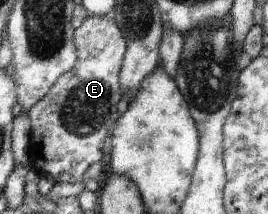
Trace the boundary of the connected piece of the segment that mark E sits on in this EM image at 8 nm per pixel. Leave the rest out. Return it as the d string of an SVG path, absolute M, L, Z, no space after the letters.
M88 16L86 22L74 30L74 46L78 60L74 68L66 74L62 74L56 84L50 88L50 92L38 100L30 110L30 153L31 168L40 175L52 176L54 182L68 182L74 184L82 180L86 170L92 164L100 163L104 157L104 138L108 132L115 128L119 118L118 102L122 95L120 88L120 69L126 52L126 40L120 28L112 16Z

